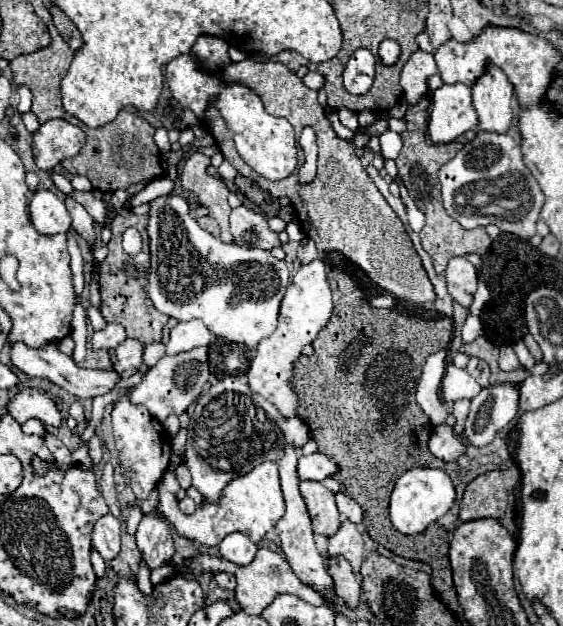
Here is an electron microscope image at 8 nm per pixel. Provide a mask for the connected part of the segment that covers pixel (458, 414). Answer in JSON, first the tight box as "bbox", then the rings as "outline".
{"bbox":[452,400,470,434],"outline":[[[456,400],[454,406],[452,406],[452,414],[456,418],[454,430],[458,430],[458,434],[462,434],[462,428],[464,428],[466,416],[468,416],[468,410],[470,410],[470,400]]]}

